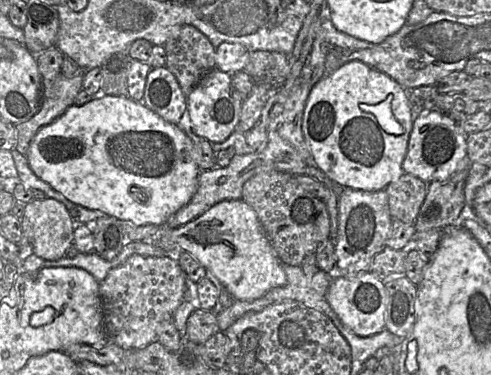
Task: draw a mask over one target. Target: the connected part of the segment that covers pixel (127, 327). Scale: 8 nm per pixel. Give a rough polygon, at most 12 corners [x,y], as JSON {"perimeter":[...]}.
{"perimeter":[[132,255],[99,284],[108,340],[157,342],[186,275],[169,257]]}

